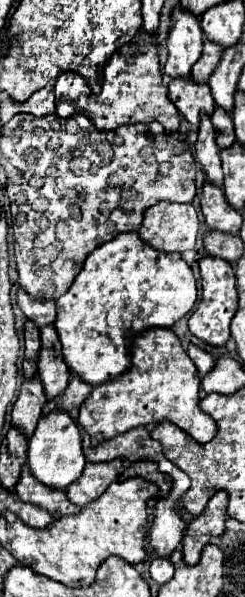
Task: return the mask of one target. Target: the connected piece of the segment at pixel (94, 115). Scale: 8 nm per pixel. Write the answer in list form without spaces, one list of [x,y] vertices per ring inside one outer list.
[[[140,31],[134,37],[134,41],[126,43],[122,49],[118,49],[110,57],[110,61],[104,67],[104,85],[102,85],[100,95],[94,95],[88,83],[78,73],[72,73],[72,71],[62,73],[56,79],[54,93],[56,93],[56,115],[58,117],[72,117],[72,115],[82,113],[94,123],[94,127],[98,131],[112,131],[112,129],[118,129],[120,125],[128,125],[128,123],[152,123],[152,121],[158,121],[158,123],[162,123],[164,131],[168,135],[172,135],[172,133],[178,131],[178,125],[180,125],[180,113],[174,107],[174,103],[168,99],[168,89],[162,83],[162,69],[160,69],[160,59],[158,59],[158,39],[156,39],[154,33]]]

